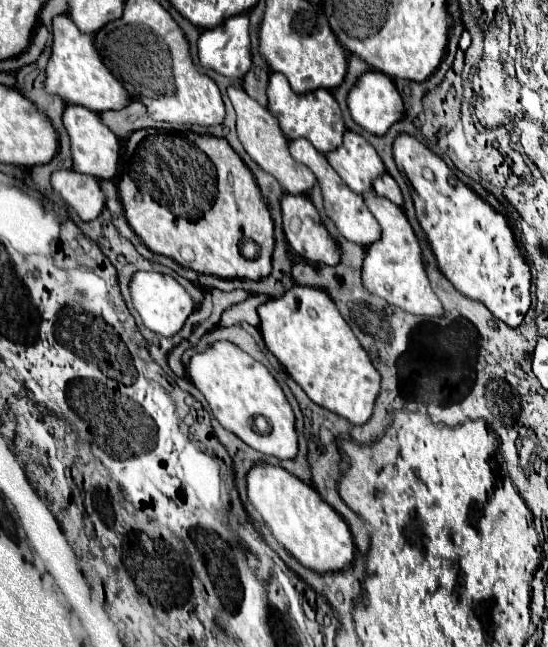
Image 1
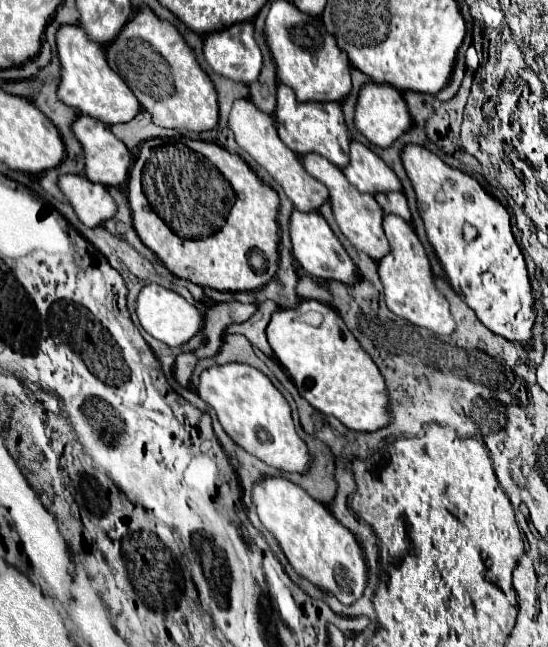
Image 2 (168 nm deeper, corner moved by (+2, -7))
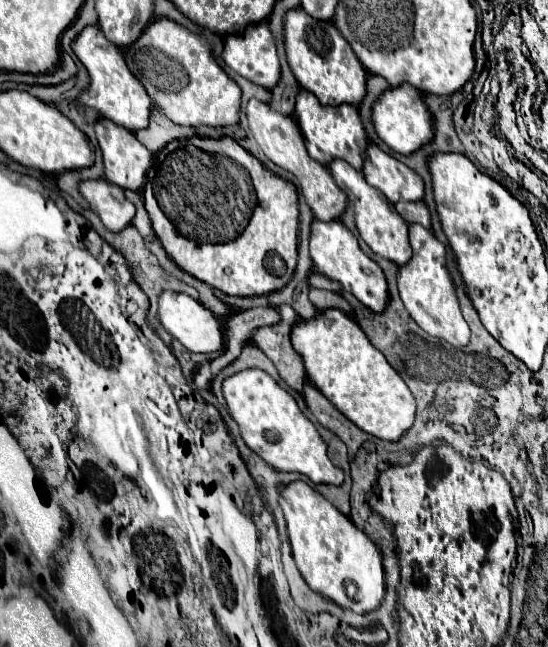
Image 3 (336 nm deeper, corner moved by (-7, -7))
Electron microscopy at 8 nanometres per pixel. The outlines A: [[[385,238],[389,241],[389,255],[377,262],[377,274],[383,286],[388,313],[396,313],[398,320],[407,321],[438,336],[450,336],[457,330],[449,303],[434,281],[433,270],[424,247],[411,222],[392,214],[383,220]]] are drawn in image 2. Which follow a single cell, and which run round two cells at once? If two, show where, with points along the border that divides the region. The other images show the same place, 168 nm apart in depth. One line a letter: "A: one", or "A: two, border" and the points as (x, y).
A: one

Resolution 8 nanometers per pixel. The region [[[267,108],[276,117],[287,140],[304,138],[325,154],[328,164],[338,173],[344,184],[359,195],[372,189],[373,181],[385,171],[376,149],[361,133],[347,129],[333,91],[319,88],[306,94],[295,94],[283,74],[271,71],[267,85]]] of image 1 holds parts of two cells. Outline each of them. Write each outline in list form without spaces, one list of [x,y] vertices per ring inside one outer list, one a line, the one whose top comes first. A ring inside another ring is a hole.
[[[271,71],[267,85],[267,108],[276,117],[287,140],[304,138],[322,154],[335,150],[347,130],[342,112],[334,99],[333,91],[319,88],[306,94],[295,94],[283,74]]]
[[[352,129],[344,131],[339,146],[325,156],[344,184],[359,195],[371,190],[375,178],[385,171],[376,149],[368,143],[364,135]]]

